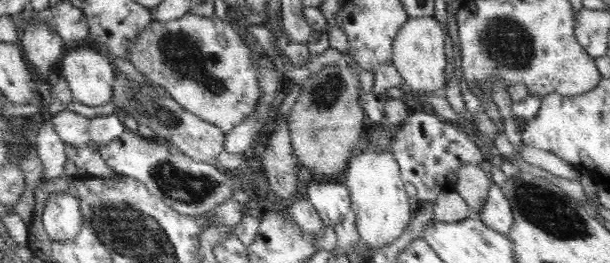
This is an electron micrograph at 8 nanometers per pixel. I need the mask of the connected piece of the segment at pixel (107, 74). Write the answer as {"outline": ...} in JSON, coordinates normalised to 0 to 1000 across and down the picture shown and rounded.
{"outline":[[[116,183],[100,232],[100,278],[113,312],[120,380],[141,403],[167,403],[185,380],[189,259],[167,194]]]}

